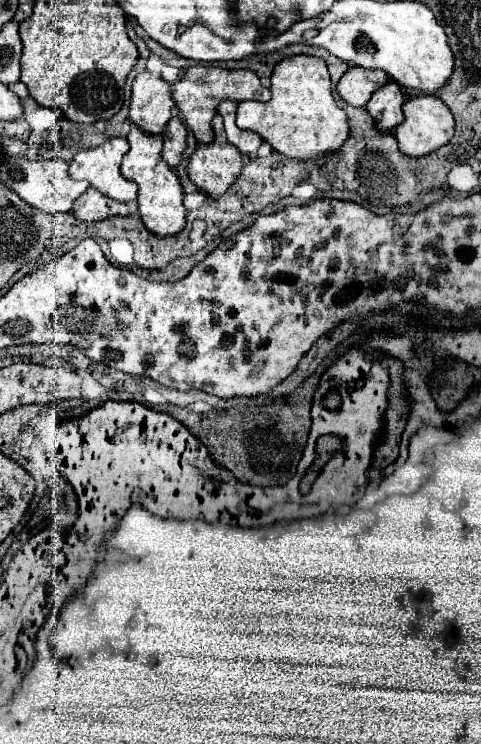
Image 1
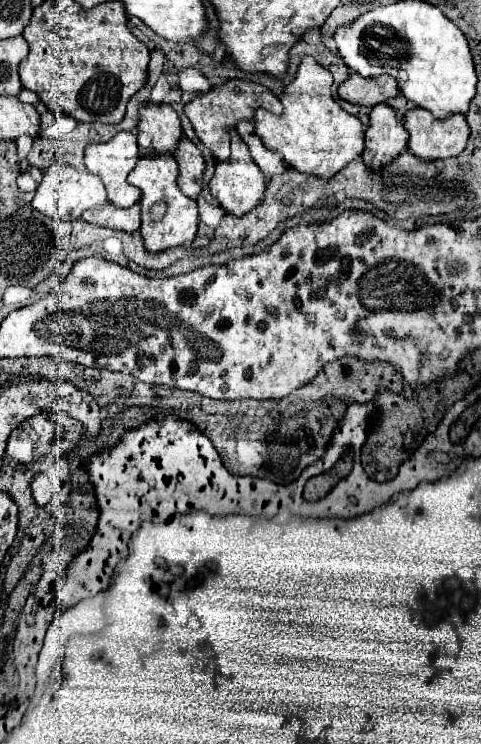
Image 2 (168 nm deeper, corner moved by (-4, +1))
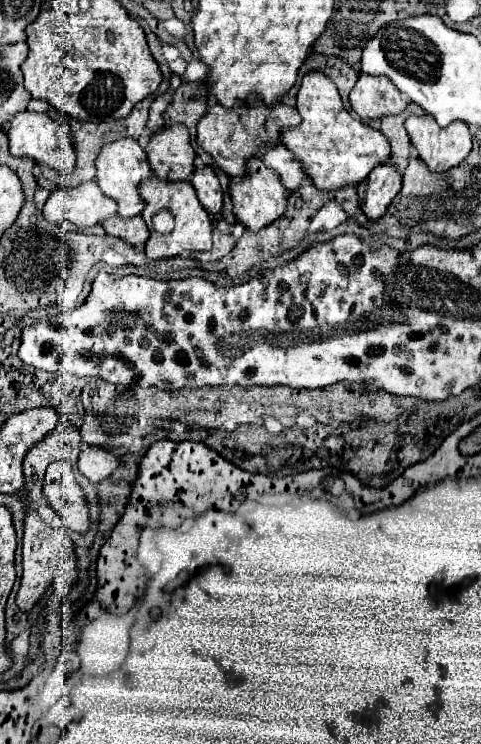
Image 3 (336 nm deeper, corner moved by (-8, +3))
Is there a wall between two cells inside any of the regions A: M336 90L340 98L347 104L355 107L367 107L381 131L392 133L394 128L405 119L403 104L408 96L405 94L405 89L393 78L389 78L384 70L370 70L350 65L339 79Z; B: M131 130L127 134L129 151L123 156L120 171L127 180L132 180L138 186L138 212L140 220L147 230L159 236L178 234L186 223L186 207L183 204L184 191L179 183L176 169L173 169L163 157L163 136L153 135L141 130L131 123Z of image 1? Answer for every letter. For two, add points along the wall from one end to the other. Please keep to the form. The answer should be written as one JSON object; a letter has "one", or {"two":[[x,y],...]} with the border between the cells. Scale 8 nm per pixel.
{"A":{"two":[[388,77],[370,96],[366,106]]},"B":"one"}

